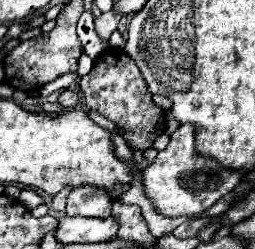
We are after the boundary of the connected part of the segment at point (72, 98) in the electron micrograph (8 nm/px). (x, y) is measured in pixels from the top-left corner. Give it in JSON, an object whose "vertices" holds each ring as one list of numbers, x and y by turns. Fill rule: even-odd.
{"vertices":[[64,91,60,97,58,97,58,103,62,103,64,107,68,109,74,109,80,105,80,95,74,93,74,91]]}

